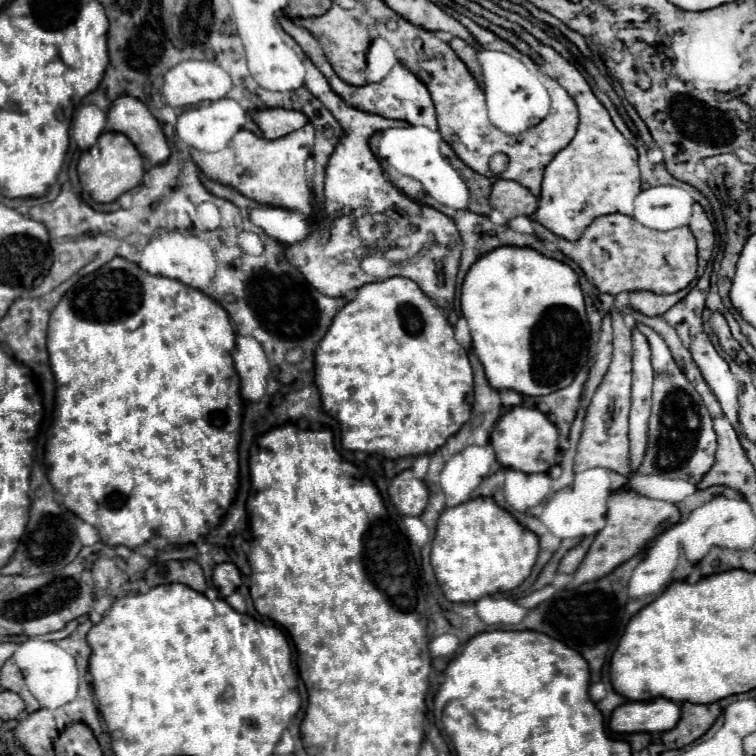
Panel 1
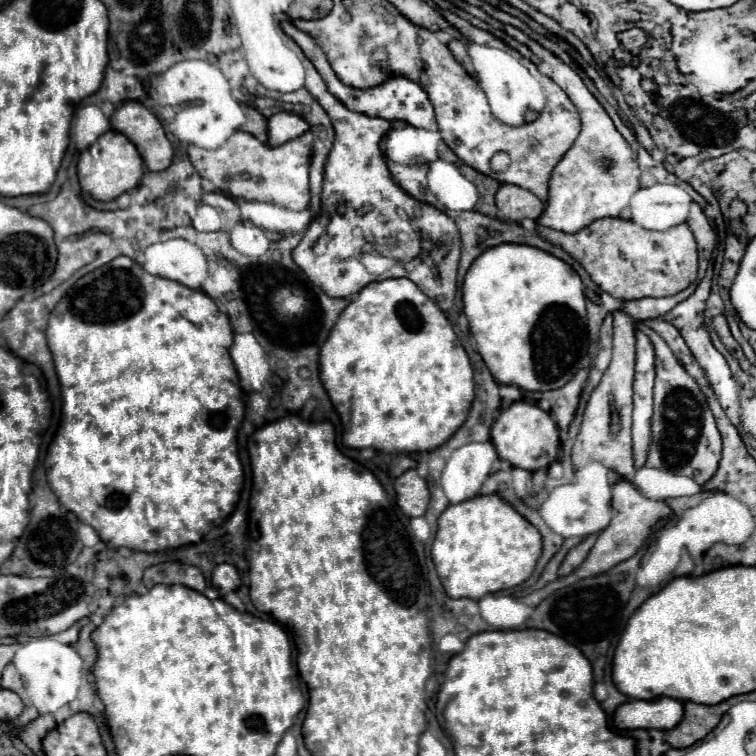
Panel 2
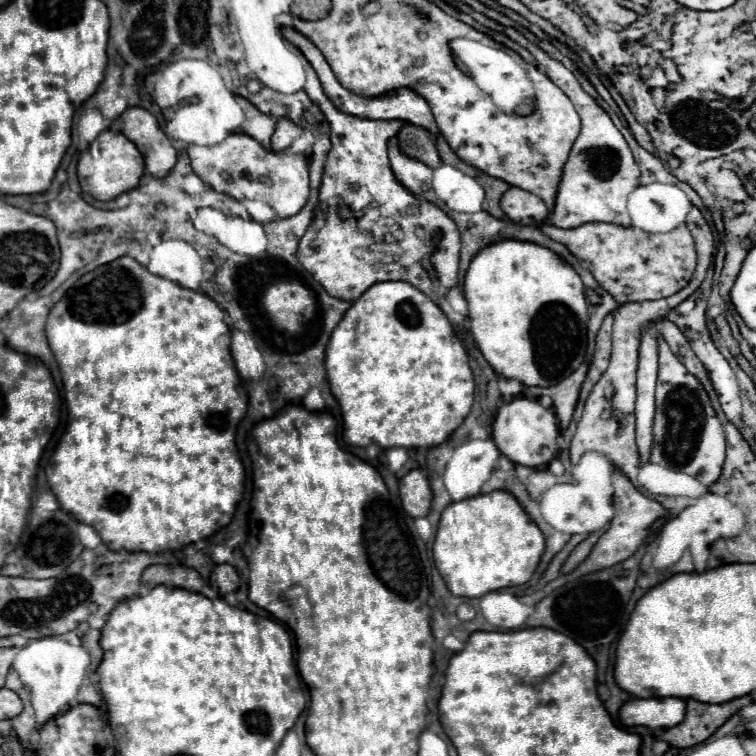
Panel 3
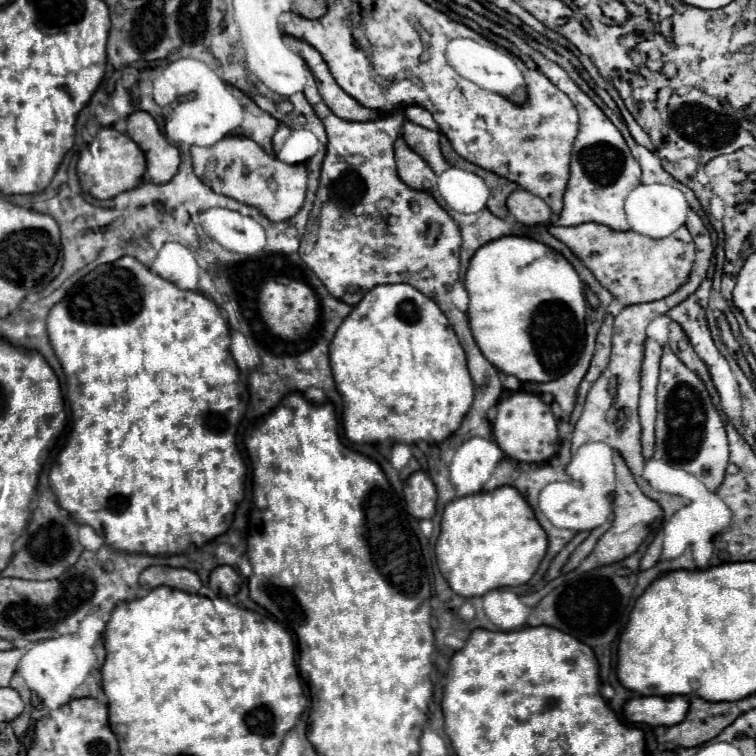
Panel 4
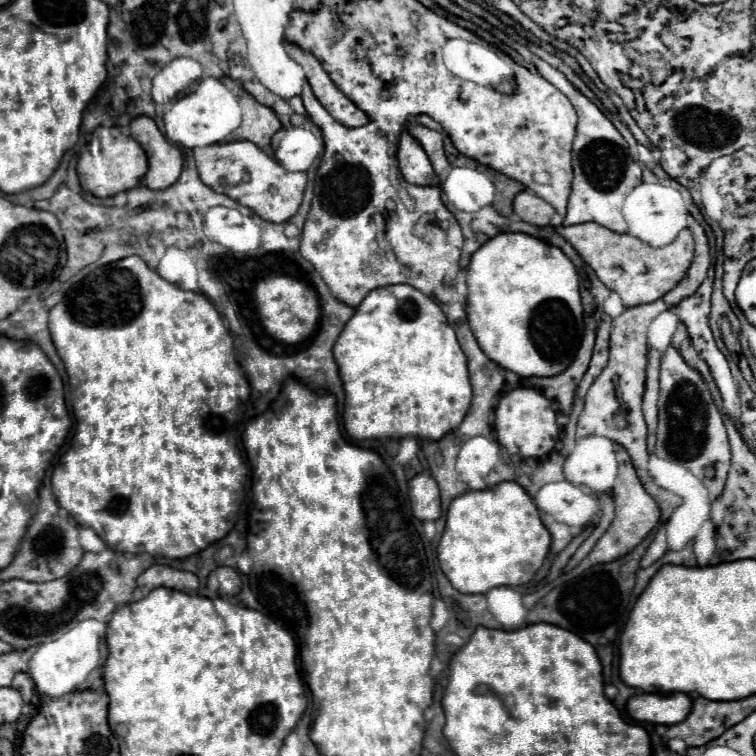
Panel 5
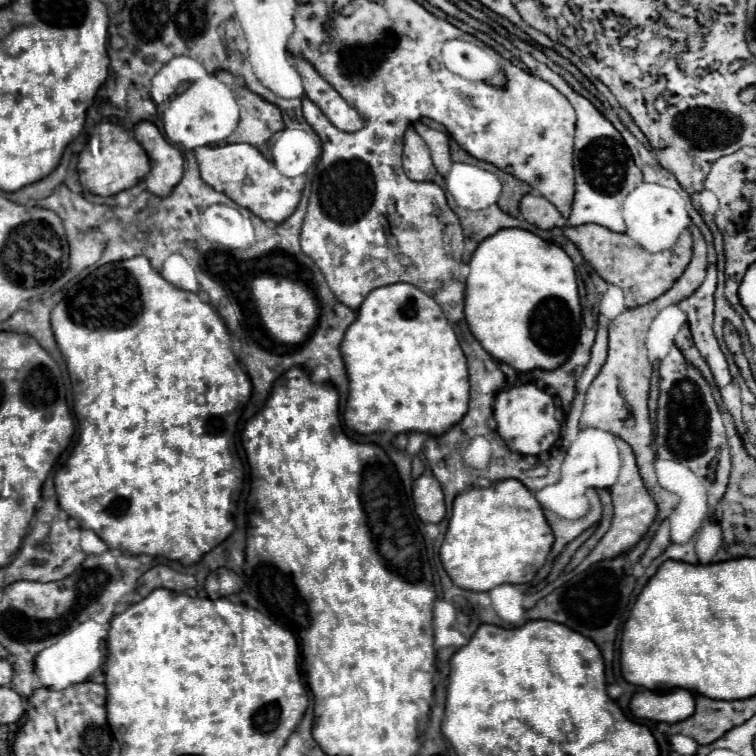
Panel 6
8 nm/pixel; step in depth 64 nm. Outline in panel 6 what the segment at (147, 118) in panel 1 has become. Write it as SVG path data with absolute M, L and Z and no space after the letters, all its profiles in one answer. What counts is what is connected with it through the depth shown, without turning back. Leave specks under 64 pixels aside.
M142 120L134 126L134 136L148 152L148 158L152 164L144 180L146 190L156 196L168 196L172 188L182 180L184 174L182 152L170 142L166 142L160 130L148 120Z

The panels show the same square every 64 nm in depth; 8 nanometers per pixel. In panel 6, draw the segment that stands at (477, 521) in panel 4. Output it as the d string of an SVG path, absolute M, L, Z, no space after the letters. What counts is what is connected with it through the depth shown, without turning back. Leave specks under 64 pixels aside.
M502 480L490 488L470 488L456 496L444 542L440 546L440 562L450 580L464 590L488 592L500 584L526 584L546 562L554 536L542 514L542 506L520 480Z

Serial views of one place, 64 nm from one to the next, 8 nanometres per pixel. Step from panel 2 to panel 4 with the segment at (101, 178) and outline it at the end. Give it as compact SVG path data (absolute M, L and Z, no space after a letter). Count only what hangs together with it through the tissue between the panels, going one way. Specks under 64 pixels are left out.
M108 126L108 128L100 128L86 150L80 152L76 170L78 170L80 186L84 192L92 194L94 198L108 200L140 184L146 172L146 160L134 140L130 140L126 134L118 132L116 128Z

